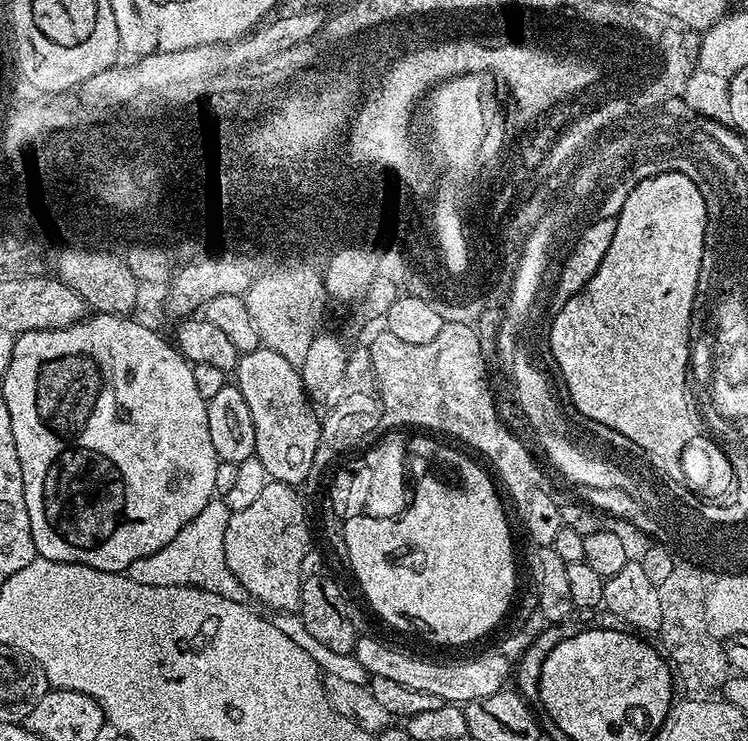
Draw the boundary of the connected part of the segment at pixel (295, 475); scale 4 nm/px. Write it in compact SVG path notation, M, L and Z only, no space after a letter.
M259 346L253 352L244 352L239 357L239 363L234 371L235 383L242 390L250 412L254 418L254 434L256 435L256 456L266 466L272 480L280 480L284 484L293 486L303 485L310 474L310 466L314 466L316 452L320 449L321 417L316 417L317 409L304 389L304 377L298 371L297 365L290 363L282 354L273 348Z

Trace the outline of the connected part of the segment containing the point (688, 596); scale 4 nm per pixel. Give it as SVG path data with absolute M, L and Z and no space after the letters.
M672 540L667 545L682 546L682 552L688 554L688 558L678 566L678 570L672 570L670 577L665 582L657 585L661 595L662 622L658 639L663 655L672 665L677 677L682 680L686 690L685 695L689 699L701 700L711 697L720 689L731 675L732 669L724 656L723 641L727 639L723 633L715 633L712 624L708 624L708 596L712 596L712 588L716 584L704 584L696 572L692 572L688 562L704 562L700 556L692 556L680 540Z

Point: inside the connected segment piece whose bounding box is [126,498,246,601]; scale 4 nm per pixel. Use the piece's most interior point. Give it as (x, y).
(196, 557)

